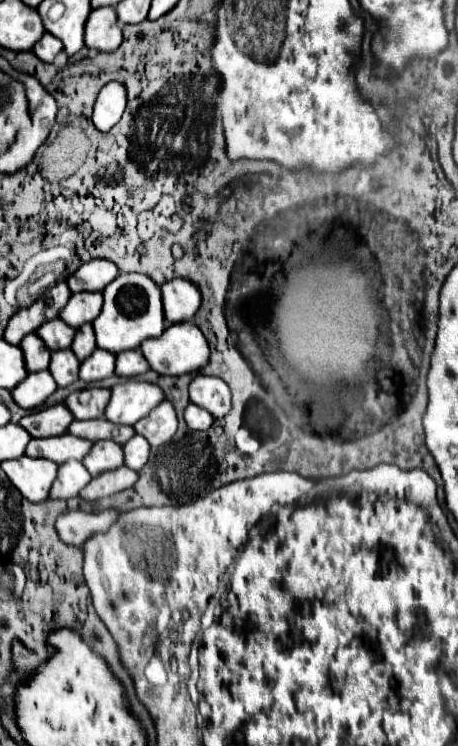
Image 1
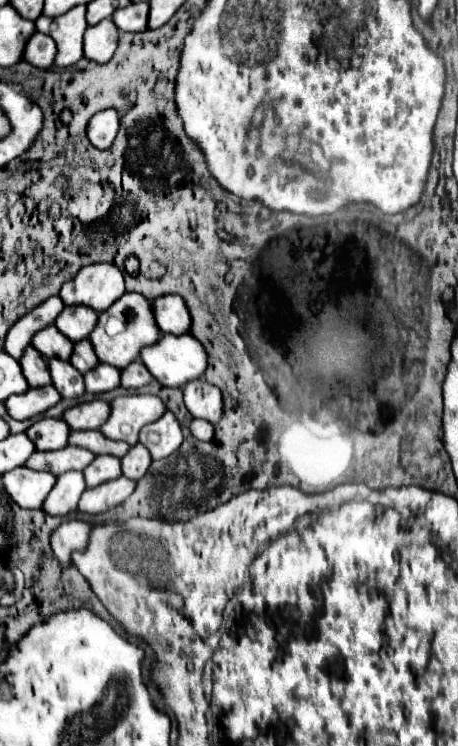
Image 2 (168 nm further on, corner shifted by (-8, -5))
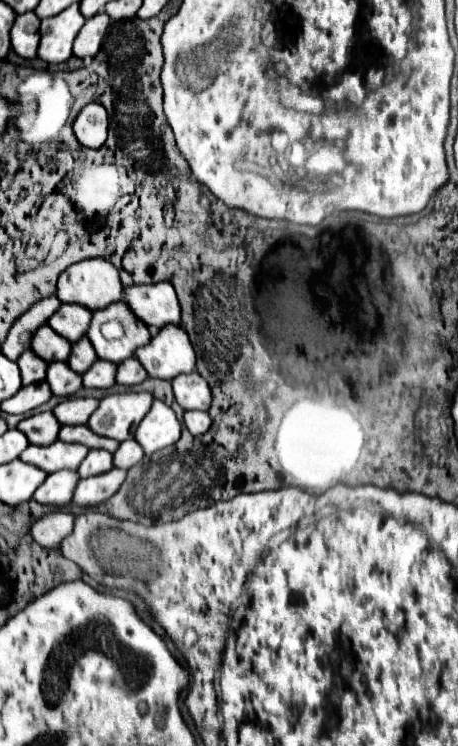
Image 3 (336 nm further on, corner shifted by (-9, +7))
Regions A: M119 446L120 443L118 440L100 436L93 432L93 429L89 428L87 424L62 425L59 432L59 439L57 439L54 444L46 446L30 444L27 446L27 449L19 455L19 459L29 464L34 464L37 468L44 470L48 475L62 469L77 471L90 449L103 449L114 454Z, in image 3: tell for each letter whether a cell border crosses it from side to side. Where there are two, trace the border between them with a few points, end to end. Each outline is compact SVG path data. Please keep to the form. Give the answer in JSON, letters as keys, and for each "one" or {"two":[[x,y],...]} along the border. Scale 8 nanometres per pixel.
{"A":{"two":[[59,439],[83,443],[89,449]]}}

